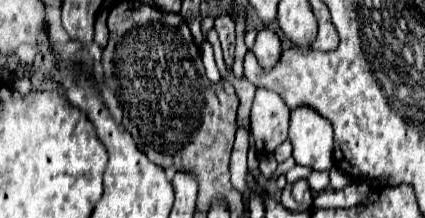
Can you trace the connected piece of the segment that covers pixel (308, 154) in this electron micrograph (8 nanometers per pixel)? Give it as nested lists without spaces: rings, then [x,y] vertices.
[[[297,106],[291,110],[289,140],[297,164],[315,170],[329,170],[333,166],[333,126],[313,108]]]

